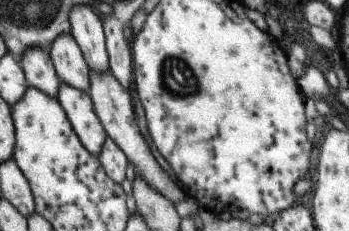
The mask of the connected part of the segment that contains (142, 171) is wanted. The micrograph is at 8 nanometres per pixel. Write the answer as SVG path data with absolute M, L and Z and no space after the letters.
M110 69L105 71L89 70L89 83L87 86L88 96L91 98L91 103L105 133L110 137L134 166L134 173L143 181L146 181L153 189L156 189L165 198L169 198L174 204L176 200L183 200L184 194L181 188L170 181L170 178L162 171L160 166L152 157L148 145L138 131L136 126L136 118L134 117L134 109L132 109L132 100L128 94L127 88L124 88L110 72Z

